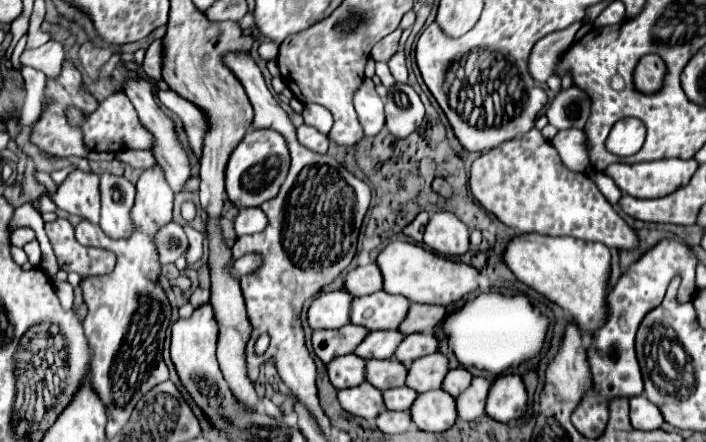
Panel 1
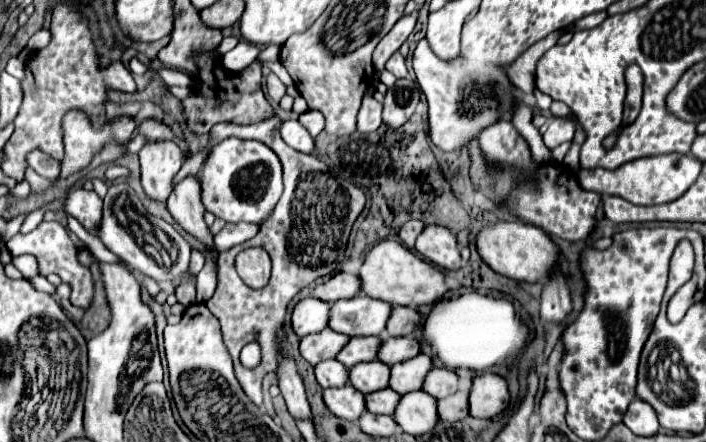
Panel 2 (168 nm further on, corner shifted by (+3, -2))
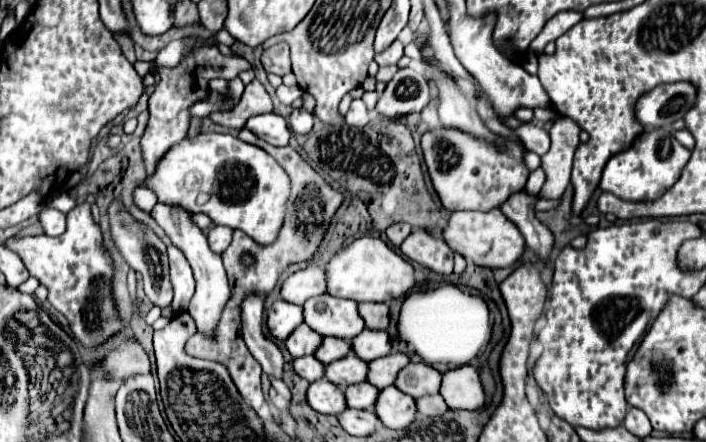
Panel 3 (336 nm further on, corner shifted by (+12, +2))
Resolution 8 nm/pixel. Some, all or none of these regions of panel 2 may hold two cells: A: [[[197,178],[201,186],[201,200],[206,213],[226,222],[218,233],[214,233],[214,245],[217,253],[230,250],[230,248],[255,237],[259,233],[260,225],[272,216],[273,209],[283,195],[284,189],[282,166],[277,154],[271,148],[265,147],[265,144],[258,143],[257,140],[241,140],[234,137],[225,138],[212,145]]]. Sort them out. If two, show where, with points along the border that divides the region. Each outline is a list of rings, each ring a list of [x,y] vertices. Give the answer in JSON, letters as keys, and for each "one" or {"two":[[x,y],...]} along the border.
{"A":{"two":[[226,223],[244,221],[259,226]]}}

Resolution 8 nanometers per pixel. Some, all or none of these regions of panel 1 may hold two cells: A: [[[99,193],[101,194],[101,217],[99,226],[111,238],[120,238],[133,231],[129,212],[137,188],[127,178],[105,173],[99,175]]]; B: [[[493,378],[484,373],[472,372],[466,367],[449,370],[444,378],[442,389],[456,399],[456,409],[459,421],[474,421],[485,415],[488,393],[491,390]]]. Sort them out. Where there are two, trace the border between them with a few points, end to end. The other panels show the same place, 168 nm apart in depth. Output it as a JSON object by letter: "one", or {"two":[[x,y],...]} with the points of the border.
{"A":"one","B":{"two":[[474,374],[467,388],[455,398]]}}

